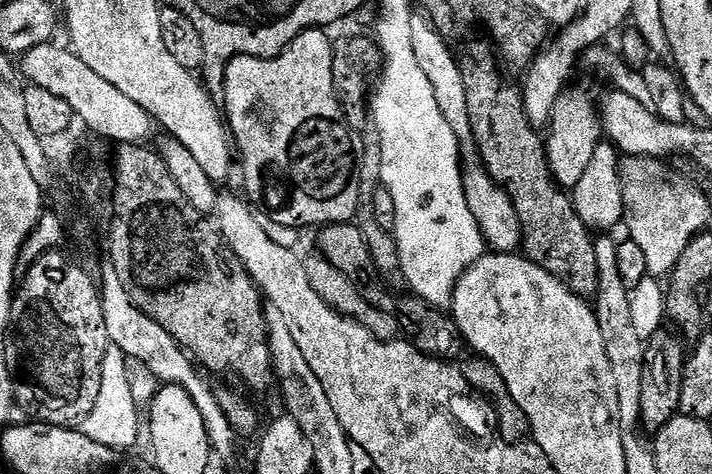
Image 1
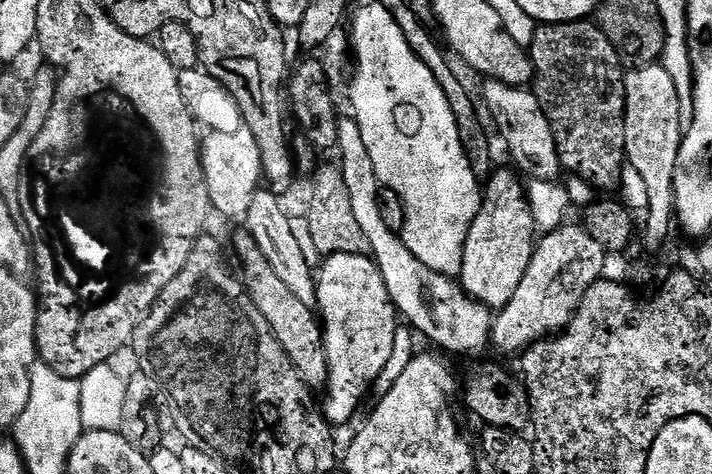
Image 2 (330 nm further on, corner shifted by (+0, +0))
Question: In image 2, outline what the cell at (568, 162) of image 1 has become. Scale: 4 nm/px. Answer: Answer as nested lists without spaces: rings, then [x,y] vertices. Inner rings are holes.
[[[497,167],[483,185],[480,209],[466,234],[464,253],[462,254],[462,270],[458,277],[460,287],[473,300],[485,304],[489,310],[505,308],[510,302],[510,298],[514,298],[514,294],[530,266],[530,258],[538,243],[536,219],[528,201],[525,181],[511,167],[508,168]]]

